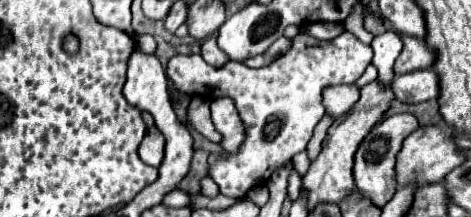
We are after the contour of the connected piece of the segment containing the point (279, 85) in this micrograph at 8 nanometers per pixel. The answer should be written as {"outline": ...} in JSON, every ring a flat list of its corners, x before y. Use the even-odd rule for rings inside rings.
{"outline":[[343,32,329,42,297,34,293,38,293,48,287,54,257,70,251,70,239,62,227,62,217,68,209,66,201,54,177,54,169,60,167,74,175,82,175,88,185,96,197,96,203,92,207,98,227,96,235,102,235,108,239,110,239,116,245,124,245,141,237,154,211,154,208,157,209,177,219,186,221,194,243,198,247,190,263,182,267,170,273,174,277,168,291,162,295,154,305,150,315,126,325,114,321,104,323,88,333,84,355,84,357,78,365,72,367,64,371,64,371,58,371,46,361,44,351,32]]}

